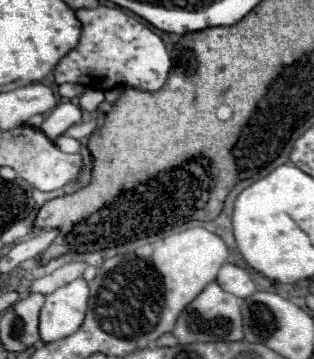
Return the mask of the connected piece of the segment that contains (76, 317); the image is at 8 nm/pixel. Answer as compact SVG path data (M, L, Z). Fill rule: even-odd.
M76 279L46 295L46 303L40 311L40 339L52 343L72 335L84 321L86 307L88 283L84 279Z

